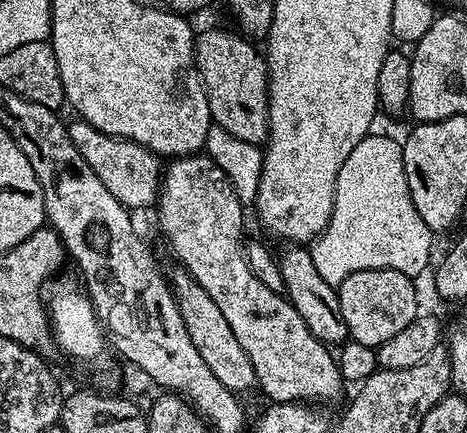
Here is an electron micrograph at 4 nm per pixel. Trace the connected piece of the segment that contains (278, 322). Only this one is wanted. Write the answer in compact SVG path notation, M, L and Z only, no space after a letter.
M206 154L193 156L180 156L172 159L166 165L161 176L159 189L159 228L176 256L178 263L195 281L213 298L213 302L221 310L225 322L233 329L237 342L249 354L249 362L253 362L255 383L258 391L268 396L268 401L276 404L293 404L296 402L314 402L324 406L330 400L335 400L343 392L345 381L339 372L338 359L333 355L332 349L314 336L301 322L301 314L291 305L286 295L279 295L269 290L264 282L253 274L247 261L243 239L243 212L245 206L237 198L233 186L225 178L225 170L217 166Z

